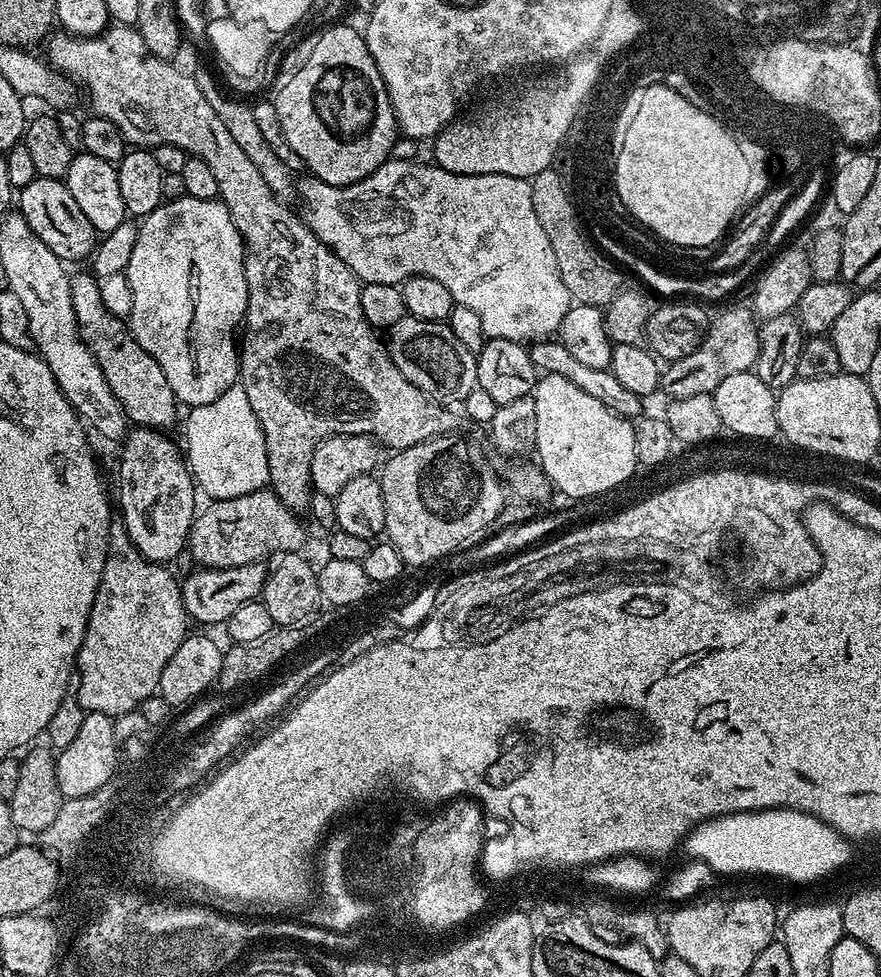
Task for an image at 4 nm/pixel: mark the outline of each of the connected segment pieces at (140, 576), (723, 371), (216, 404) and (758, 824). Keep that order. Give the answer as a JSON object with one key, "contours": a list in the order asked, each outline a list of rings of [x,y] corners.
{"contours":[[[[117,534],[111,537],[106,566],[102,570],[94,606],[90,610],[86,634],[76,655],[74,672],[78,679],[74,684],[74,695],[85,713],[97,712],[115,718],[137,711],[144,699],[157,695],[166,662],[174,658],[174,650],[182,646],[184,637],[190,632],[190,617],[180,593],[181,581],[172,577],[170,569],[148,560],[128,541],[127,536]]],[[[751,307],[728,308],[717,316],[715,313],[698,350],[694,350],[694,354],[686,354],[686,358],[671,361],[663,369],[660,388],[672,400],[691,398],[693,394],[710,394],[724,379],[730,378],[730,374],[753,371],[759,349],[760,329]]],[[[240,383],[230,386],[230,390],[226,390],[226,394],[218,394],[218,398],[214,398],[214,402],[206,402],[197,408],[188,408],[186,414],[188,417],[184,420],[184,444],[182,440],[182,452],[186,457],[188,471],[192,474],[192,479],[199,491],[208,495],[212,500],[225,500],[226,498],[238,498],[242,494],[250,494],[251,492],[261,491],[268,484],[268,459],[266,458],[266,438],[262,426],[258,422],[258,418],[254,418],[254,410],[250,407],[250,401],[246,399],[246,390],[242,390]]],[[[794,808],[753,809],[751,812],[733,812],[716,816],[698,823],[685,837],[683,849],[695,861],[709,866],[717,875],[722,874],[766,874],[778,876],[792,882],[814,882],[832,875],[846,867],[854,856],[855,845],[847,836],[841,835],[828,823],[808,812]]]]}

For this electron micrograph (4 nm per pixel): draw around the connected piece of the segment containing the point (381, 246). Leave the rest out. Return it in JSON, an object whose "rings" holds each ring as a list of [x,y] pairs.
{"rings":[[[389,158],[378,170],[374,170],[366,178],[353,184],[327,184],[315,178],[299,181],[298,192],[304,199],[302,219],[309,230],[316,235],[333,254],[354,273],[356,279],[364,284],[382,282],[383,284],[401,285],[409,276],[425,276],[434,278],[450,290],[453,301],[457,305],[474,310],[481,318],[485,337],[494,340],[515,340],[517,342],[535,342],[559,333],[562,318],[566,318],[568,309],[574,301],[562,282],[562,274],[558,274],[558,262],[554,262],[554,250],[550,247],[550,238],[546,238],[546,230],[542,230],[542,222],[538,222],[538,214],[534,214],[531,202],[530,186],[527,180],[494,174],[493,176],[463,176],[450,174],[450,170],[439,168],[435,162],[415,164],[412,160],[396,160]]]}

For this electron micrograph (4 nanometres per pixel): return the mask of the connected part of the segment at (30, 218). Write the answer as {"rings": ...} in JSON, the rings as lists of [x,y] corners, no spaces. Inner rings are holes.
{"rings":[[[37,176],[30,182],[30,186],[19,189],[18,211],[26,218],[30,230],[54,250],[59,260],[87,261],[91,257],[92,249],[98,243],[98,233],[94,226],[90,226],[90,218],[78,210],[78,202],[74,202],[74,194],[70,194],[64,180],[51,180],[45,176]]]}

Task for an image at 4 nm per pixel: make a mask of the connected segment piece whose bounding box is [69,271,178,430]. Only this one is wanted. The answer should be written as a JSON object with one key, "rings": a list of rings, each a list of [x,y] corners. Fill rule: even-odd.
{"rings":[[[84,272],[69,279],[70,302],[74,302],[74,318],[78,322],[81,342],[98,362],[107,385],[124,408],[129,421],[141,428],[168,430],[176,420],[178,401],[174,390],[170,390],[170,382],[166,382],[166,374],[162,374],[162,366],[154,362],[142,346],[138,346],[129,325],[106,310],[97,277]]]}

